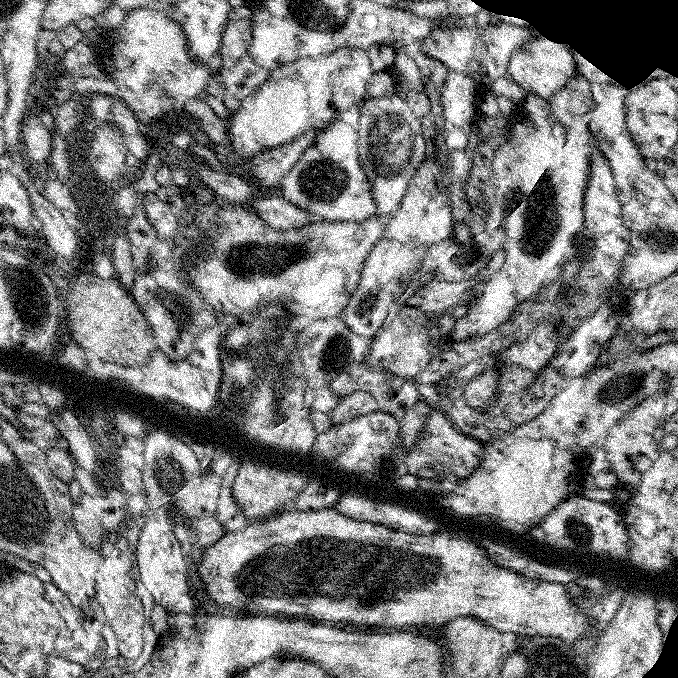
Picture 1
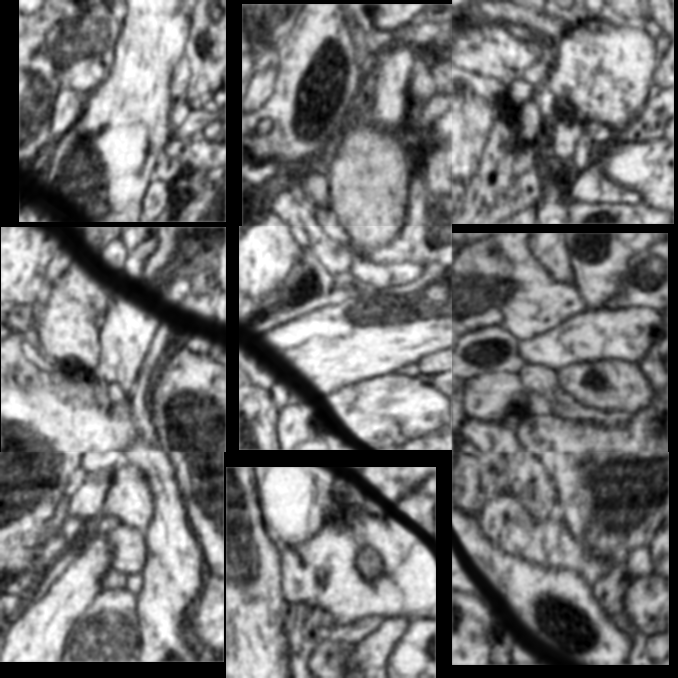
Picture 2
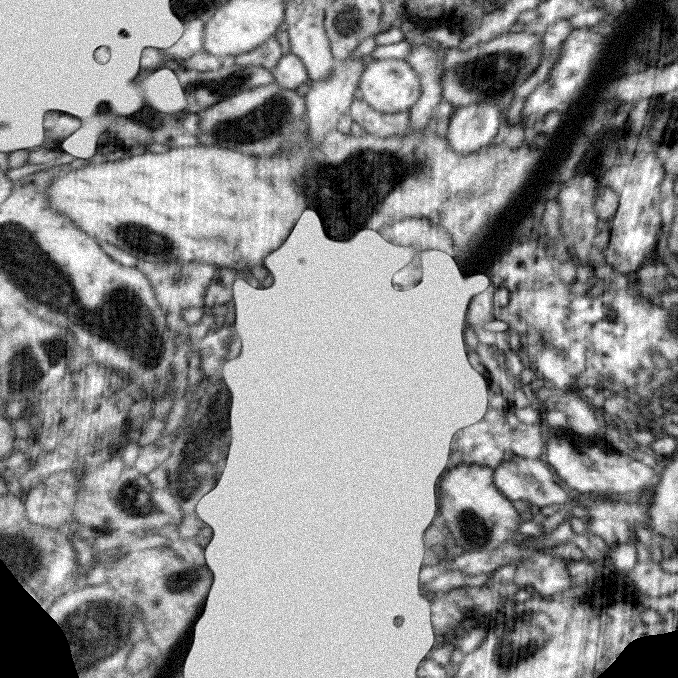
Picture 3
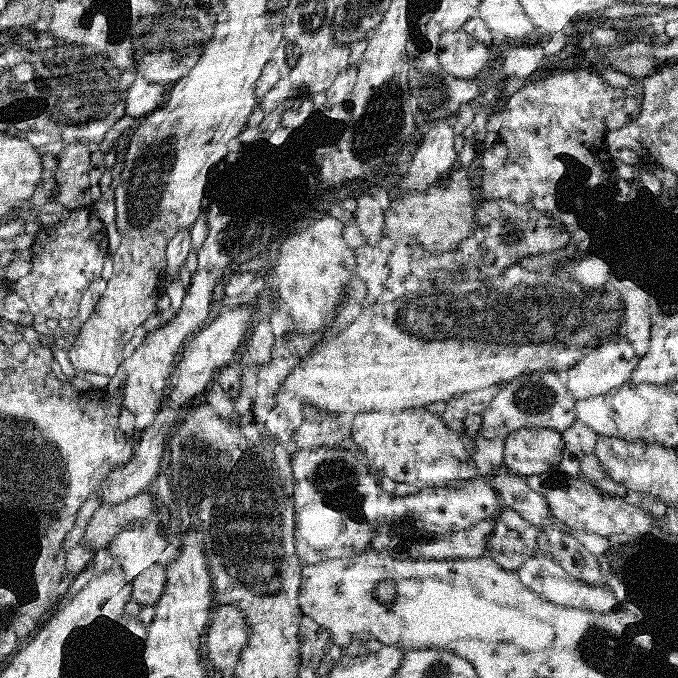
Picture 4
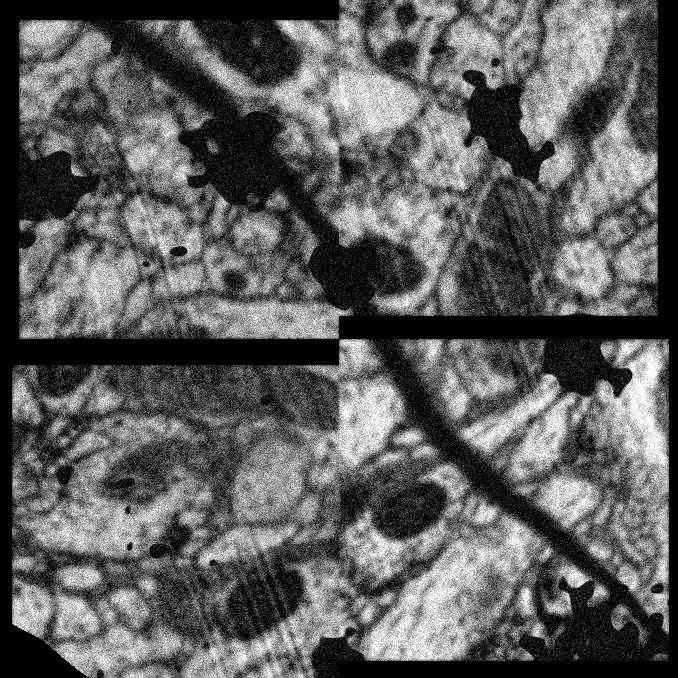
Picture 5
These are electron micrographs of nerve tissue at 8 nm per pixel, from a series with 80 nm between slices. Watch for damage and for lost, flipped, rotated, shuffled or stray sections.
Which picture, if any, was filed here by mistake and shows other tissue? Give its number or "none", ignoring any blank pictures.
3

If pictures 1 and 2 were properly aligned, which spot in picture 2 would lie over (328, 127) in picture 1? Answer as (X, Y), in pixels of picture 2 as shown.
(640, 210)

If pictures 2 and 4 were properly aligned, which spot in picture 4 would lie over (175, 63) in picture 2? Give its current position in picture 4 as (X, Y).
(264, 66)

